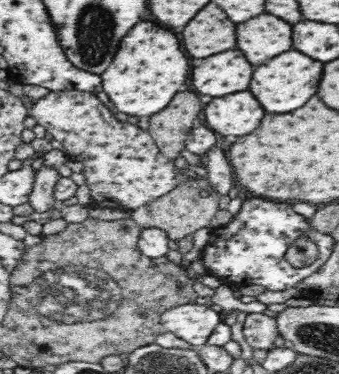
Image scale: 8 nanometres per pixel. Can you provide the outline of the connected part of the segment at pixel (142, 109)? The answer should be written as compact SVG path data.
M137 22L121 40L115 58L101 74L102 87L118 112L131 116L151 116L161 112L189 78L189 60L181 50L179 38L153 22Z

